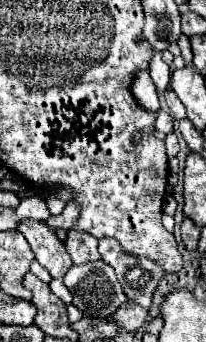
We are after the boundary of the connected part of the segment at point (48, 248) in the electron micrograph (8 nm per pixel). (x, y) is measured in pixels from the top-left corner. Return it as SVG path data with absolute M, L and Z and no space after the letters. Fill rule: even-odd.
M30 218L20 220L18 230L26 236L36 260L50 272L50 276L64 278L72 266L72 260L64 250L64 244L56 238L56 234L44 222Z

